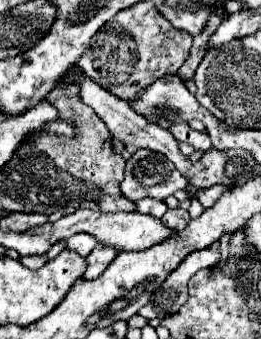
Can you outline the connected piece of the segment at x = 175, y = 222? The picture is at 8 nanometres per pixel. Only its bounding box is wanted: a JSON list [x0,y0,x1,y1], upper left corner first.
[161,207,191,228]

